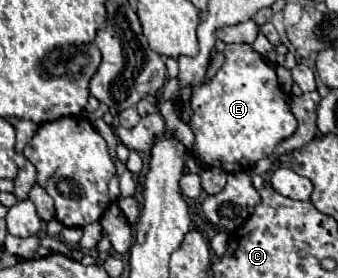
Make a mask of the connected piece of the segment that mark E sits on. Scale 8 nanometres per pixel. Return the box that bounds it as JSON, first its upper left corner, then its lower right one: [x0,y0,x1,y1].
[189,43,295,173]

